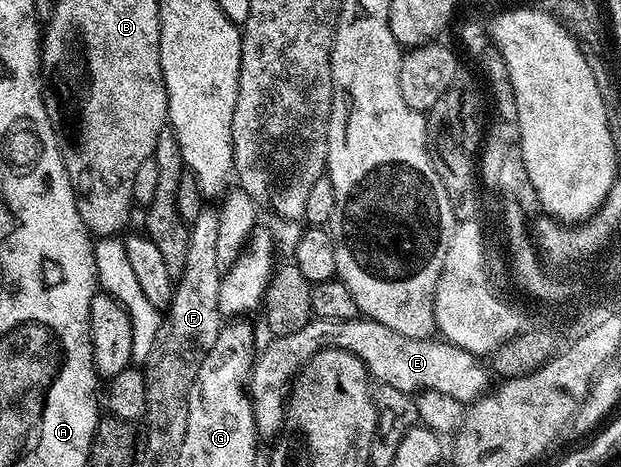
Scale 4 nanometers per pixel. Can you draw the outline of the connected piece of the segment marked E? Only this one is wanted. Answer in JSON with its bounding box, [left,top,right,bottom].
[247,317,491,436]

